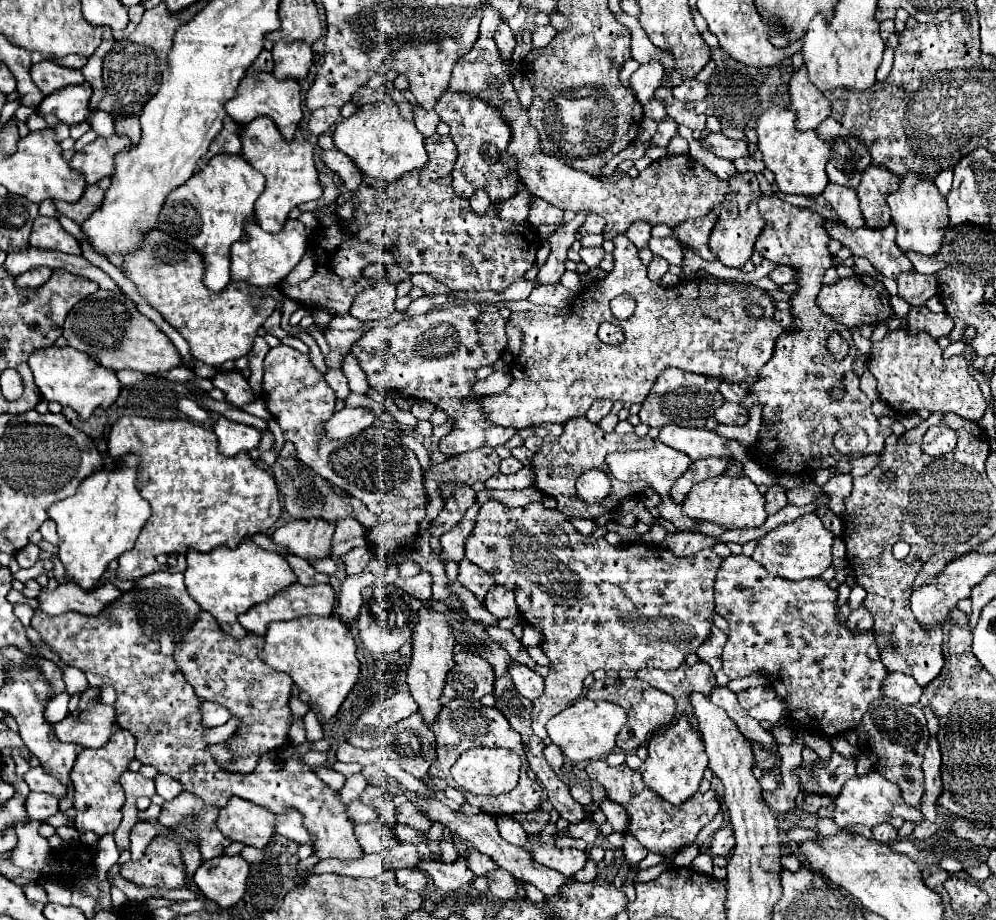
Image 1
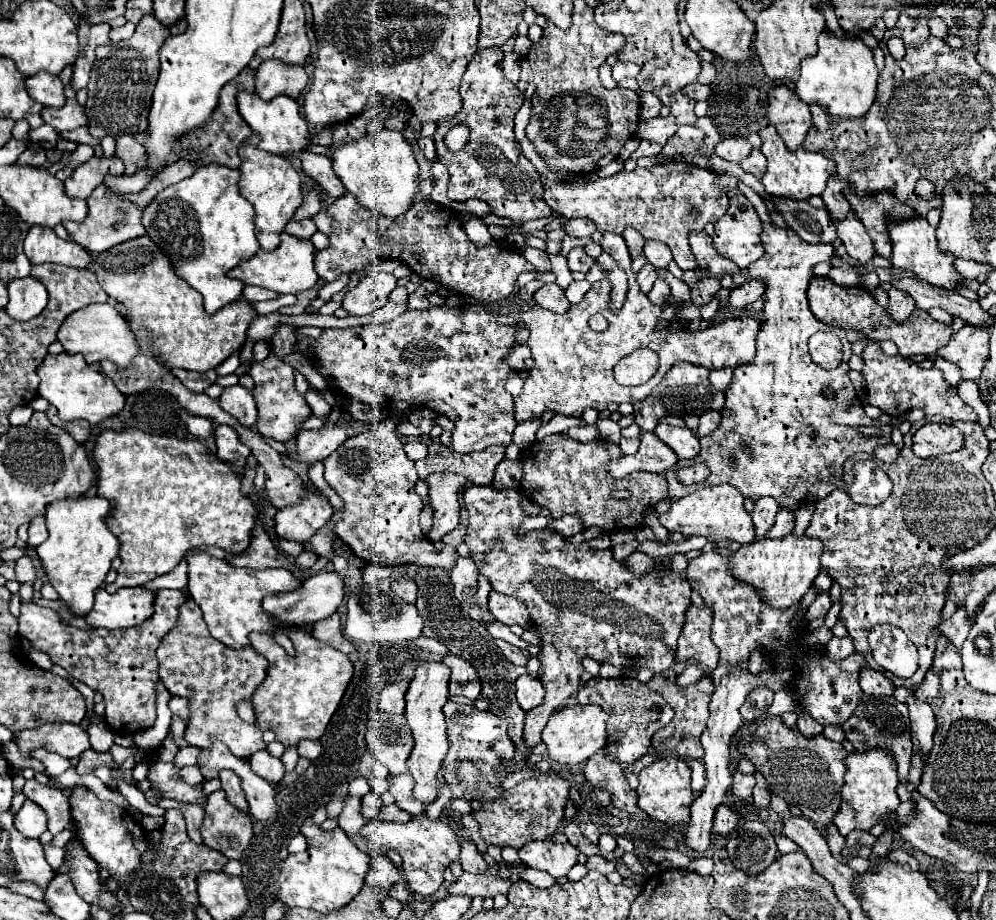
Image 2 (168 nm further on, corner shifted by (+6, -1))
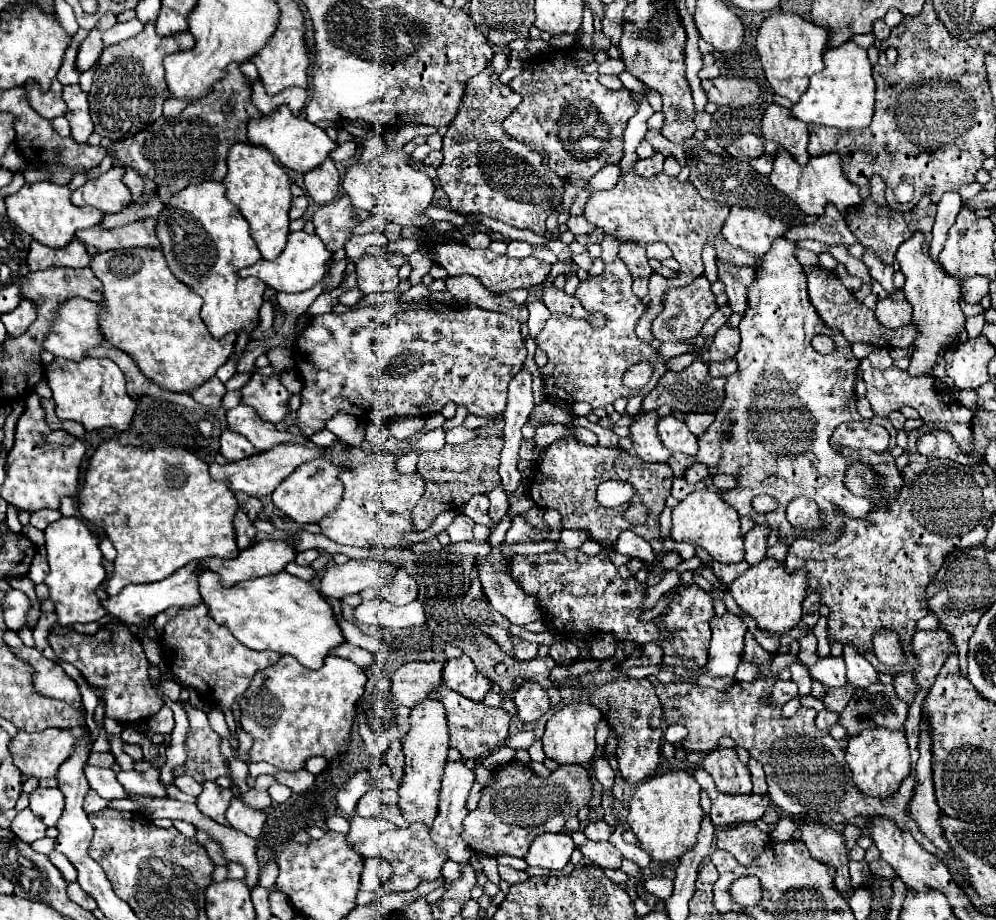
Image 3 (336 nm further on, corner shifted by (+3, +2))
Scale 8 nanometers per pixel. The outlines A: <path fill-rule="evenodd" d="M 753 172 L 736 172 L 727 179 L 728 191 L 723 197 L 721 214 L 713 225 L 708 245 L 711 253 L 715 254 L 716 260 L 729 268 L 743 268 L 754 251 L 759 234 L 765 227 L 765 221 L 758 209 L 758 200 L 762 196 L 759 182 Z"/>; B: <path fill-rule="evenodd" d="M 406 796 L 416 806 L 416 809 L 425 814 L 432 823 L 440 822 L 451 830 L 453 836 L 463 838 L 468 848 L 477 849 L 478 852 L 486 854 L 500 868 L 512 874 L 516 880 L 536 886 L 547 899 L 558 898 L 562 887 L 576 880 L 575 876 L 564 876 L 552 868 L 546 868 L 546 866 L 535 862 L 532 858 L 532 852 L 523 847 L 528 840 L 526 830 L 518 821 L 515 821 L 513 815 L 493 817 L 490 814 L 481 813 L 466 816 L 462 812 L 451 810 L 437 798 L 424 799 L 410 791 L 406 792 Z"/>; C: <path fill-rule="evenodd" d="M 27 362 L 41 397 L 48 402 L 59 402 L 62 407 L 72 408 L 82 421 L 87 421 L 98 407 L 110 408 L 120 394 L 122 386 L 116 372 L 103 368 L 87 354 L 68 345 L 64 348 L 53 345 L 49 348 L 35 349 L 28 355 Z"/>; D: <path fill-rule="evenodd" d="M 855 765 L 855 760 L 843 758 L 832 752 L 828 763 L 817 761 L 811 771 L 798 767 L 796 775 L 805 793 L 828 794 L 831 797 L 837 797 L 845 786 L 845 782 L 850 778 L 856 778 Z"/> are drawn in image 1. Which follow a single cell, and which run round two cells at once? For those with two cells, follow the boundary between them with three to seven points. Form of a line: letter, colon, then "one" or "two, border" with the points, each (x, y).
A: one
B: two, border (496, 817), (498, 832), (510, 843), (522, 847)
C: one
D: one

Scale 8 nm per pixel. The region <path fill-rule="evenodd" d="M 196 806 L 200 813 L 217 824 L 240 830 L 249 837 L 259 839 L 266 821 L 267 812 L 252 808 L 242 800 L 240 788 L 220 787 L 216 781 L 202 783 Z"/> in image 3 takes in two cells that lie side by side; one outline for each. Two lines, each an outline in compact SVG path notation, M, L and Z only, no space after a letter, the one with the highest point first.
M216 781L202 783L203 789L197 796L196 806L200 813L217 824L230 827L226 820L226 809L231 802L232 791L228 788L220 787Z
M232 784L229 788L232 791L231 802L226 809L226 820L230 827L240 830L249 837L259 839L266 821L267 812L252 808L242 800L240 788Z

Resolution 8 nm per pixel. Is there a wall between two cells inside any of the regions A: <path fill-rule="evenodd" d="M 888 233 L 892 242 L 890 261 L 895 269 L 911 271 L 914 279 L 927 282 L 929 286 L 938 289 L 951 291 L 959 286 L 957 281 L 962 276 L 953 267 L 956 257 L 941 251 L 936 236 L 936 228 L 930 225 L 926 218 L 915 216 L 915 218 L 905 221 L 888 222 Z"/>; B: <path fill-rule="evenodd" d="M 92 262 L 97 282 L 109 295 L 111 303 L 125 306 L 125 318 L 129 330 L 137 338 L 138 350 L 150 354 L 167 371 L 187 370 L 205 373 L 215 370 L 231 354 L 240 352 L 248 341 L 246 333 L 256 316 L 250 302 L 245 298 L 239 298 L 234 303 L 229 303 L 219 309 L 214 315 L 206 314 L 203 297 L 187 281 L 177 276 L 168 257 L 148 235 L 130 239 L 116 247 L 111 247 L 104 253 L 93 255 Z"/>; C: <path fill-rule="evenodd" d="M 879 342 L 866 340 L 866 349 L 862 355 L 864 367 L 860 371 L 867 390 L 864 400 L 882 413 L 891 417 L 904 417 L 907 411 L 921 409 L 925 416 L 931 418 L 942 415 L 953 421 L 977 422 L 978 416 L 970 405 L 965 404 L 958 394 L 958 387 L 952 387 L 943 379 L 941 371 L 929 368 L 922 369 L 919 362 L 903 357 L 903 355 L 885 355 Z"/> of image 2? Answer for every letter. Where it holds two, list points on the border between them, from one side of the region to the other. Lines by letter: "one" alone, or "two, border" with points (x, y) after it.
A: one
B: one
C: one

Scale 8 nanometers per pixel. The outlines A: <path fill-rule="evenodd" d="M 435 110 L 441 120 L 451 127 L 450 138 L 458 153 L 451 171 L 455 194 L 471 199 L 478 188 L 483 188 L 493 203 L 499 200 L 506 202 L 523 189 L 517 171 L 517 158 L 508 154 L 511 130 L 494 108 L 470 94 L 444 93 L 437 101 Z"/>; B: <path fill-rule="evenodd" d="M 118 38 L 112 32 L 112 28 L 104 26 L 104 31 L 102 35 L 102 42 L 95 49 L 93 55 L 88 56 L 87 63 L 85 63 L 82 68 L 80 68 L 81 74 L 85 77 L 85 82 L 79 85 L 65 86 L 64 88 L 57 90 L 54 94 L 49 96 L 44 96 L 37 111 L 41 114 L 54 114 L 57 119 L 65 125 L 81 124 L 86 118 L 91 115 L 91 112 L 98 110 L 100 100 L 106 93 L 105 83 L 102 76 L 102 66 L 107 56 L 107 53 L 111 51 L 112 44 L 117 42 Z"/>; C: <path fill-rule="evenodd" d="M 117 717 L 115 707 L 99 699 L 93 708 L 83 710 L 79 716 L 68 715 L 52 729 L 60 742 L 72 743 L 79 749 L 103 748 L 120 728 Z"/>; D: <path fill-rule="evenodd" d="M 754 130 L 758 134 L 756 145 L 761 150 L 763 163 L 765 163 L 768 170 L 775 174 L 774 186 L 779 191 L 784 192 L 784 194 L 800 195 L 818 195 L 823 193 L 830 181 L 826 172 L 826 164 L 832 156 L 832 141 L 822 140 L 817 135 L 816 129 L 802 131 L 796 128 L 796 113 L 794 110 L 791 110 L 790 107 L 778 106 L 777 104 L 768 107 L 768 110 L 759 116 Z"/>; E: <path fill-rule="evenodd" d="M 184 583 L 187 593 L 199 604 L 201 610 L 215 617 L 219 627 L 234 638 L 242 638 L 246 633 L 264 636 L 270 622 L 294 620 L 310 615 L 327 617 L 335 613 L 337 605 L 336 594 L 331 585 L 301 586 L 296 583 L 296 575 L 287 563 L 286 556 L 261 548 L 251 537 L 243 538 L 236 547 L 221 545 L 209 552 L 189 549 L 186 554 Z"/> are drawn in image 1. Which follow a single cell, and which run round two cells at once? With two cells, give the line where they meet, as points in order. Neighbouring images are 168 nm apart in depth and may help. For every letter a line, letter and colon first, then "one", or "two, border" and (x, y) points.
A: one
B: two, border (85, 80), (92, 89), (88, 101), (88, 107), (91, 111)
C: one
D: one
E: two, border (295, 583), (283, 587), (268, 600), (255, 603), (237, 618), (247, 632)

